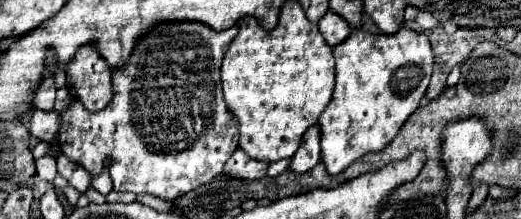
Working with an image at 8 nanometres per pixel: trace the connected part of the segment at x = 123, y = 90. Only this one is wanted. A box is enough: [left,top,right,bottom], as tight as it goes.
[59,23,239,201]

